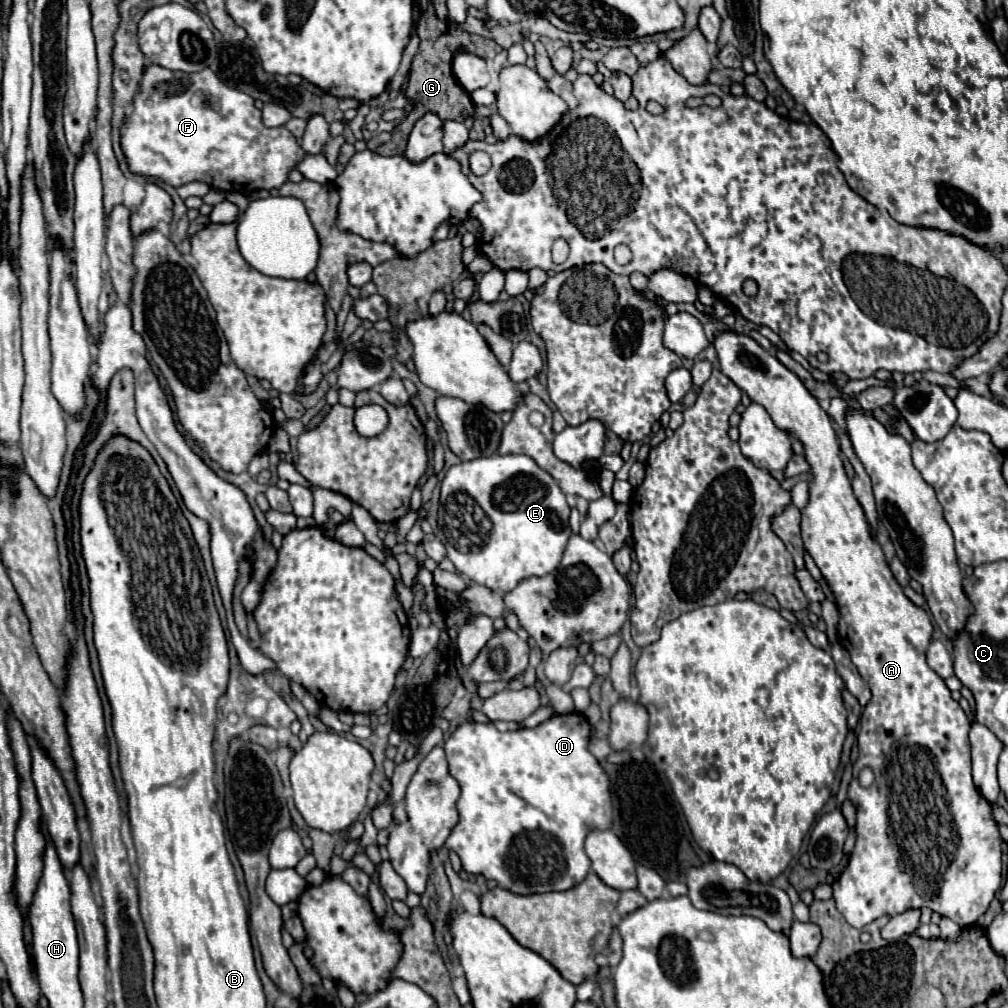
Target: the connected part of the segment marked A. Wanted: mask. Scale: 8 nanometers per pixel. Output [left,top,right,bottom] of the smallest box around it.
[713,331,1001,929]

